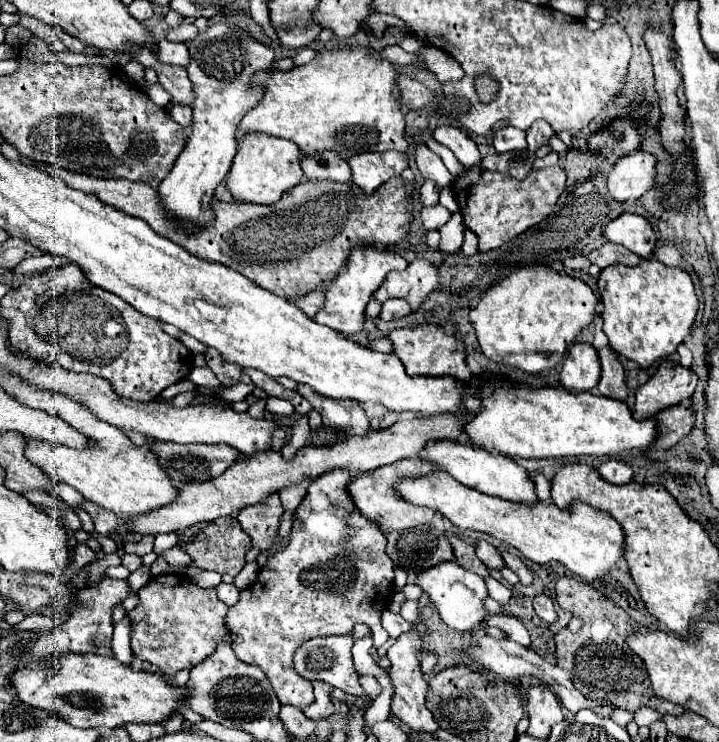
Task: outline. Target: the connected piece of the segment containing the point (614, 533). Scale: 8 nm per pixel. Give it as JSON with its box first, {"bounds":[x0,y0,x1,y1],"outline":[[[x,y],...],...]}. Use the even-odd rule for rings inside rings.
{"bounds":[396,471,626,585],"outline":[[[436,471],[420,479],[402,479],[396,489],[406,501],[440,511],[460,529],[482,531],[502,539],[504,543],[516,547],[530,561],[558,561],[588,585],[592,585],[596,579],[604,579],[612,569],[616,569],[616,563],[624,559],[626,537],[620,523],[614,521],[608,513],[596,511],[584,503],[574,503],[568,511],[554,507],[554,503],[538,503],[530,509],[526,505],[490,497],[476,489],[460,485],[452,475],[444,471]]]}

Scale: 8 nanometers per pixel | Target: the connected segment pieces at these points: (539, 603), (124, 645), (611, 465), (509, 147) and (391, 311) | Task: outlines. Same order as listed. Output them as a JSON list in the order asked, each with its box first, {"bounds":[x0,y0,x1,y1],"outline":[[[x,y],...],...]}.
[{"bounds":[533,594,556,623],"outline":[[[540,594],[533,599],[533,607],[536,615],[544,621],[544,623],[554,623],[556,613],[554,613],[554,605],[552,599],[548,595]]]},{"bounds":[112,617,132,665],"outline":[[[124,617],[120,623],[114,625],[114,637],[112,637],[112,655],[124,665],[132,663],[132,651],[130,651],[130,621]]]},{"bounds":[598,461,632,485],"outline":[[[606,461],[598,467],[598,473],[602,479],[606,479],[608,483],[614,483],[614,485],[624,485],[624,483],[630,483],[632,481],[632,467],[626,465],[624,461]]]},{"bounds":[492,127,526,153],"outline":[[[504,127],[500,131],[494,133],[492,137],[492,145],[498,153],[506,153],[506,151],[518,151],[518,149],[526,149],[526,133],[522,129],[516,127]]]},{"bounds":[380,299,412,321],"outline":[[[388,299],[382,303],[382,311],[380,311],[380,319],[384,321],[392,321],[392,319],[400,319],[404,315],[408,315],[412,309],[410,309],[410,303],[404,301],[404,299]]]}]

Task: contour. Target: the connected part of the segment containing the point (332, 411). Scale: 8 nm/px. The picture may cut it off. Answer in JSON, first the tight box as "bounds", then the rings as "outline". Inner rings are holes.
{"bounds":[298,385,370,439],"outline":[[[298,385],[298,393],[304,399],[308,399],[310,405],[322,415],[322,425],[340,429],[344,439],[368,433],[370,421],[358,401],[322,397],[320,393],[312,391],[308,385]]]}

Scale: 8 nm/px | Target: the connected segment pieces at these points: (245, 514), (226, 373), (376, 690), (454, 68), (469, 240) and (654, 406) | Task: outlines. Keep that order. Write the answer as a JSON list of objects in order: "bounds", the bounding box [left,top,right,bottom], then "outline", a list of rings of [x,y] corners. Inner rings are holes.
[{"bounds":[238,493,284,551],"outline":[[[272,493],[266,497],[264,503],[244,507],[238,515],[238,521],[242,529],[252,537],[254,547],[260,547],[262,551],[266,551],[272,543],[272,537],[278,531],[278,521],[282,513],[284,509],[278,499],[278,493]]]},{"bounds":[204,349,242,385],"outline":[[[206,349],[204,359],[206,359],[206,365],[212,369],[212,373],[220,379],[222,385],[234,385],[234,383],[238,383],[240,375],[242,375],[242,367],[238,367],[238,365],[226,365],[222,361],[222,357],[218,357],[218,353],[214,353],[214,349]]]},{"bounds":[358,675,382,699],"outline":[[[360,675],[358,679],[360,679],[360,685],[364,687],[364,691],[366,691],[372,699],[376,699],[376,697],[380,695],[382,687],[380,687],[380,683],[376,681],[376,677],[372,677],[372,675]]]},{"bounds":[418,47,464,83],"outline":[[[422,47],[418,51],[426,63],[428,63],[428,69],[432,73],[436,73],[436,79],[440,83],[450,83],[450,81],[460,81],[464,77],[464,69],[458,65],[458,61],[454,61],[448,53],[444,53],[442,49],[436,49],[436,47]]]},{"bounds":[460,229,478,257],"outline":[[[470,229],[464,231],[464,243],[460,247],[460,253],[466,255],[466,257],[478,253],[478,239],[475,233],[472,233]]]},{"bounds":[634,359,698,417],"outline":[[[670,359],[662,361],[650,381],[640,385],[636,391],[634,417],[650,417],[666,407],[690,399],[696,389],[696,383],[698,375],[692,369],[686,369]]]}]

